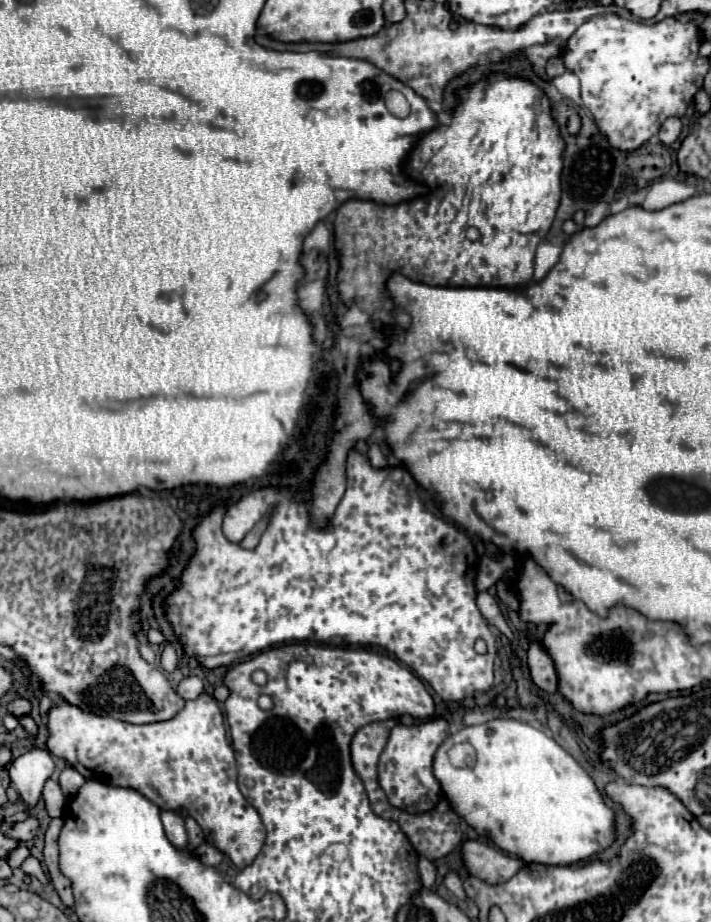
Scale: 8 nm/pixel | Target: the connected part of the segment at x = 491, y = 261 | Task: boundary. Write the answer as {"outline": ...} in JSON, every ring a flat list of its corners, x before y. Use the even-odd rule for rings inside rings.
{"outline":[[491,75,489,79,481,79,479,83,467,87,461,91,461,103,457,107,457,111,453,113,453,121,451,125,439,125,437,129,421,135,421,139,417,141,413,153,407,159,405,165,405,173,413,175,417,181,423,181,429,187,427,195,415,197,411,201,403,201,397,205,357,205,357,201,345,201,335,215,335,249,337,249,337,259,339,259,339,273,337,273,337,287,339,287,339,299,343,301,345,307,353,307,357,305,361,311,373,315,375,311,379,311,387,299,387,277,393,275,395,271,405,275,411,281,419,281,425,285,439,285,439,287,503,287,503,289,515,289,521,285,527,285,533,277,533,263,535,263,535,251,537,245,545,239,553,219,555,219,555,211,559,205,559,195,561,195,561,151,563,151,563,141,559,137,559,129,555,119,551,117,551,103,549,99,543,95,543,91,539,87,535,87,531,81,525,79,511,79,505,75],[469,227,477,227,481,231,481,239,479,241,467,241,465,231]]}

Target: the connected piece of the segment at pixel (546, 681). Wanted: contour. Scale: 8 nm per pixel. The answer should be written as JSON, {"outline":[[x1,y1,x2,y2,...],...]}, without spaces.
{"outline":[[533,641,529,651,527,651,527,665,529,665,529,673,533,683,547,691,547,693,555,693,557,691,557,673,555,673,555,665,551,661,551,657,545,653,545,649,541,647,539,641]]}

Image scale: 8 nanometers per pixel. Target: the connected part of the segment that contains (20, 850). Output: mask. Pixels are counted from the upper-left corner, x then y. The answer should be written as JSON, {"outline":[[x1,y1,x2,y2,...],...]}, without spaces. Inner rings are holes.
{"outline":[[18,846,17,849,13,850,8,856,8,864,12,868,19,867,22,862,30,855,30,851,25,846]]}

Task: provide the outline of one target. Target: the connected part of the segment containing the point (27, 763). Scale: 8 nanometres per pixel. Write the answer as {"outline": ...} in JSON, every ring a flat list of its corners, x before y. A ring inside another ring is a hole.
{"outline":[[37,747,27,751,25,755,17,757,9,767,11,783,15,785,19,795,29,805,35,805,39,801,43,785,51,777,53,771,55,771,55,763,53,763,49,751,37,749]]}

